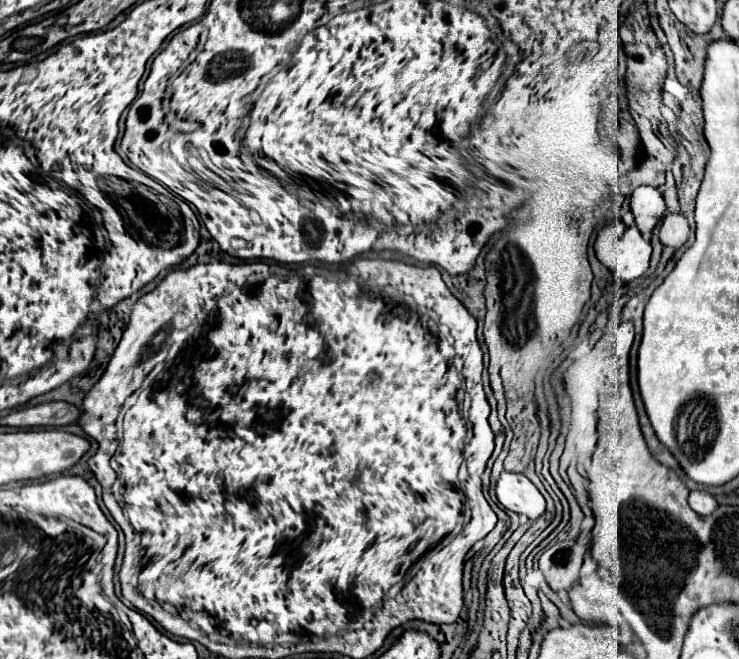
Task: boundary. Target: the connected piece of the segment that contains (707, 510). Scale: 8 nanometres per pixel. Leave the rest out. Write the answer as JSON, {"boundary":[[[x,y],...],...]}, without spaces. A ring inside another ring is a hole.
{"boundary":[[[691,491],[689,505],[699,515],[711,515],[717,509],[717,501],[707,491]]]}

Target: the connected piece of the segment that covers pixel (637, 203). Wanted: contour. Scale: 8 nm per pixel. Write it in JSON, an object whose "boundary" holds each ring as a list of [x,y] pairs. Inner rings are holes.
{"boundary":[[[641,185],[631,193],[631,213],[643,237],[649,237],[657,221],[665,213],[663,195],[649,185]]]}

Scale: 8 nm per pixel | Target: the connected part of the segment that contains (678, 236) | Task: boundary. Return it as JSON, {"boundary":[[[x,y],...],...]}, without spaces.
{"boundary":[[[665,213],[661,229],[659,229],[659,239],[663,245],[681,249],[689,237],[689,225],[685,215],[681,213]]]}

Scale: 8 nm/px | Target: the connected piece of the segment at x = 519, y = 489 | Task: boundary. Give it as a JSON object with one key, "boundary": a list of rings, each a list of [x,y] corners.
{"boundary":[[[503,471],[497,481],[497,497],[501,505],[513,513],[537,519],[545,513],[545,499],[539,489],[521,473]]]}

